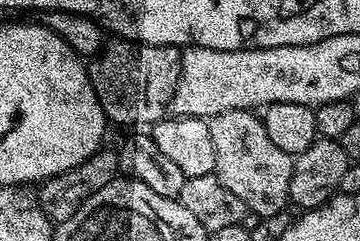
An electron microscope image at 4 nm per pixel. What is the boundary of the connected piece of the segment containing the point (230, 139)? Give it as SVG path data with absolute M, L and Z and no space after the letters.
M238 108L222 112L210 117L211 133L213 134L213 154L215 155L214 174L219 177L225 190L232 192L244 203L248 213L256 217L272 216L284 211L288 207L291 195L289 194L289 182L293 178L294 159L285 150L281 150L269 138L262 119L254 111Z

